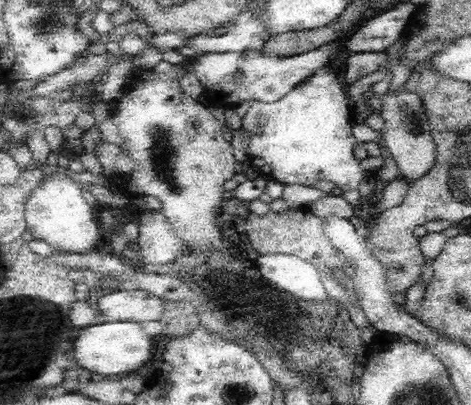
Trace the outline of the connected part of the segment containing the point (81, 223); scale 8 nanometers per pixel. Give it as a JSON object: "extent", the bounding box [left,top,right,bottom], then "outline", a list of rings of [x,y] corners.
{"extent":[24,173,100,254],"outline":[[[49,173],[49,180],[34,188],[25,206],[24,222],[29,236],[60,253],[85,254],[94,250],[100,224],[97,209],[82,199],[82,189],[81,185],[62,174]]]}

